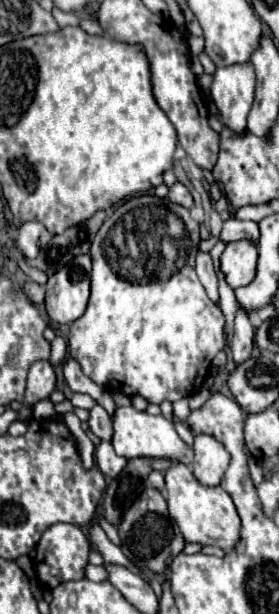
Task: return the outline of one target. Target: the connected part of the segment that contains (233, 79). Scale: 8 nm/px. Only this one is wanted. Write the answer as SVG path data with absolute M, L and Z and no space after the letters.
M250 62L218 68L210 96L220 112L220 122L236 136L246 132L246 116L254 102L256 74Z

